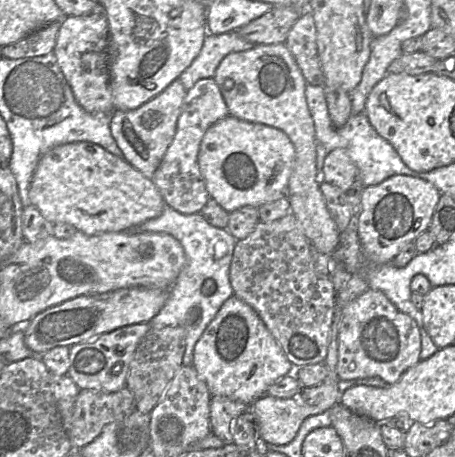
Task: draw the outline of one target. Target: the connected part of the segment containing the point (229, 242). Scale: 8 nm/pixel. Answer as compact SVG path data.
M166 204L160 216L122 232L166 233L177 239L184 248L185 265L171 287L165 305L152 318L150 325L156 328L182 326L188 322L193 309L200 309L200 318L191 325L187 332L182 361L183 366L192 365L197 341L215 318L223 303L233 295L230 283L230 266L237 239L226 228L210 225L200 213L182 214Z

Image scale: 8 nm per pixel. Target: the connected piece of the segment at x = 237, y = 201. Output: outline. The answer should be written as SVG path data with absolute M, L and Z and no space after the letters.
M228 114L205 132L198 166L210 198L230 213L244 206L259 208L287 195L294 158L294 146L283 131Z

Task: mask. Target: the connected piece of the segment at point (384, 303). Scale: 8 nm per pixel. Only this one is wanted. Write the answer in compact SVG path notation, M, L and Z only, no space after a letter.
M367 289L342 310L338 332L336 375L340 380L379 377L393 385L420 361L421 338L416 322L400 312L378 290Z

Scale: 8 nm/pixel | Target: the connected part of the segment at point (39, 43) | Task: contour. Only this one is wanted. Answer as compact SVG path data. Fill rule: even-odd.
M59 21L49 23L21 40L1 47L1 57L19 59L53 52L60 25Z

